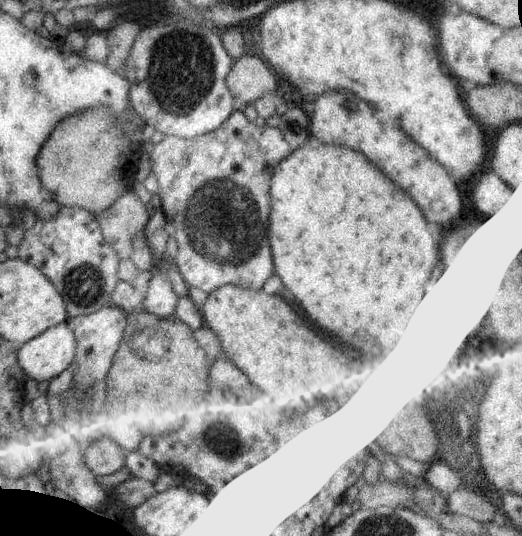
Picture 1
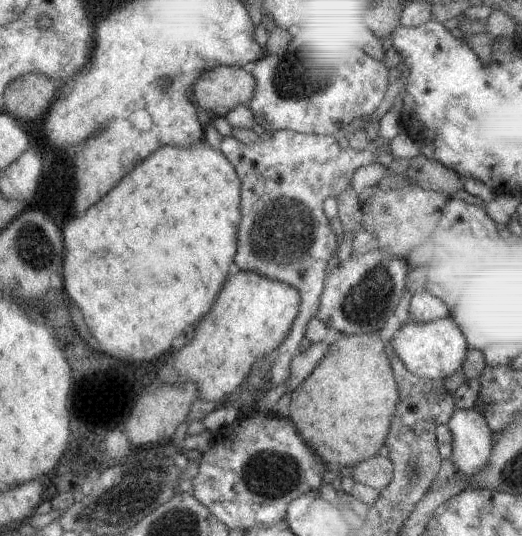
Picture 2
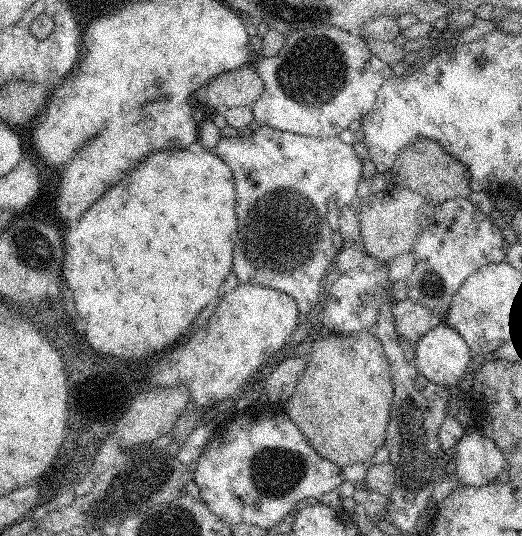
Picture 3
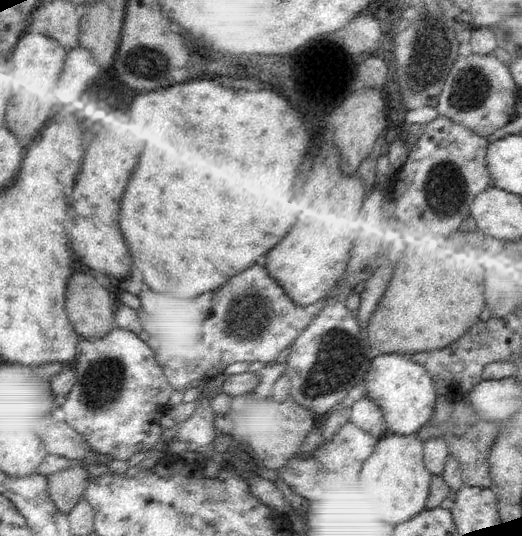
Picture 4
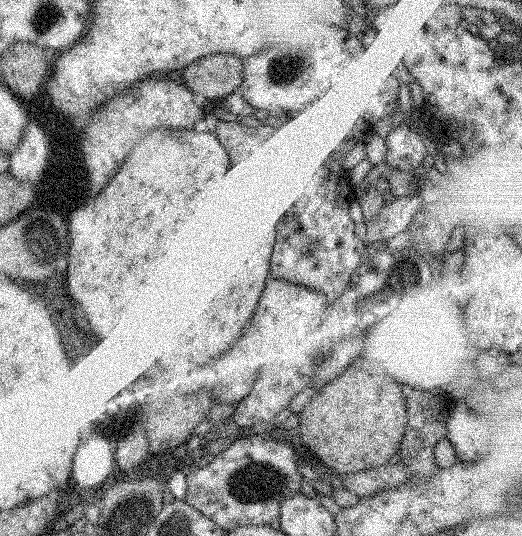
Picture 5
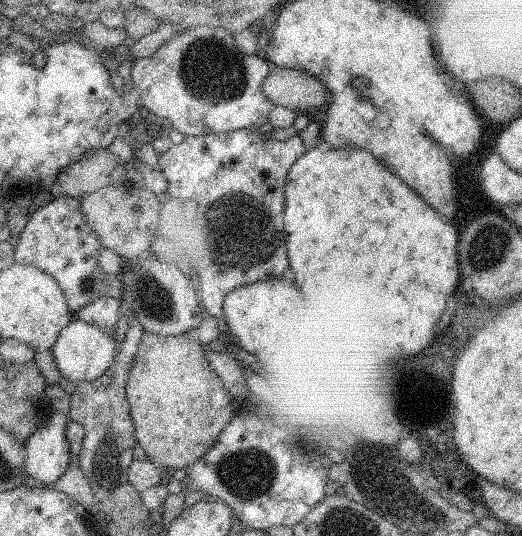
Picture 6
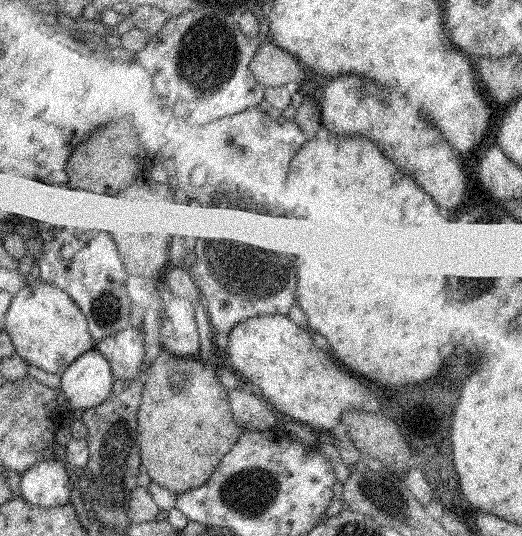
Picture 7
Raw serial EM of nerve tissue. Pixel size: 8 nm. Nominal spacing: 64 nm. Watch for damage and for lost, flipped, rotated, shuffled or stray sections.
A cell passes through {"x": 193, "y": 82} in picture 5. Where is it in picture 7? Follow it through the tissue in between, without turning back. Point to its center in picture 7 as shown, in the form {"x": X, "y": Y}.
{"x": 270, "y": 66}

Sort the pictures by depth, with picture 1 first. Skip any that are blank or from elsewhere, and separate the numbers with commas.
1, 7, 3, 6, 2, 4, 5

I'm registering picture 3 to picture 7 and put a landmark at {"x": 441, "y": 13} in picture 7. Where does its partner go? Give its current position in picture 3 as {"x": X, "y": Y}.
{"x": 77, "y": 43}

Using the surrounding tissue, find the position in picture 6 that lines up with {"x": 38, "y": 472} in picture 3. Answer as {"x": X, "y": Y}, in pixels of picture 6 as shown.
{"x": 483, "y": 472}

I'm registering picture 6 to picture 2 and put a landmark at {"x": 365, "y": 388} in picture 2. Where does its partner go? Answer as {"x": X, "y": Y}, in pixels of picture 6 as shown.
{"x": 156, "y": 388}

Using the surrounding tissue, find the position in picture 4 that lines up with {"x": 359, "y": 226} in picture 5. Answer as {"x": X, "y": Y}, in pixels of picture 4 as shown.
{"x": 246, "y": 368}

